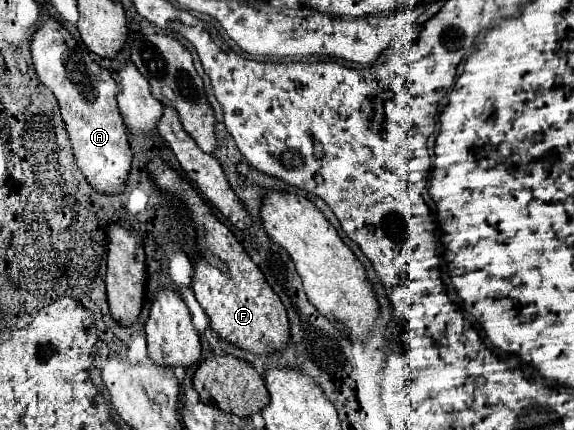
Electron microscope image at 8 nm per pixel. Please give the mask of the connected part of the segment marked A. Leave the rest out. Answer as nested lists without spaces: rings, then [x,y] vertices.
[[[55,19],[43,21],[31,41],[33,65],[39,81],[57,97],[65,129],[73,147],[75,163],[85,175],[87,183],[105,195],[117,195],[125,189],[131,171],[131,147],[127,129],[117,109],[117,83],[111,73],[101,69],[89,53],[81,53],[77,41]]]

